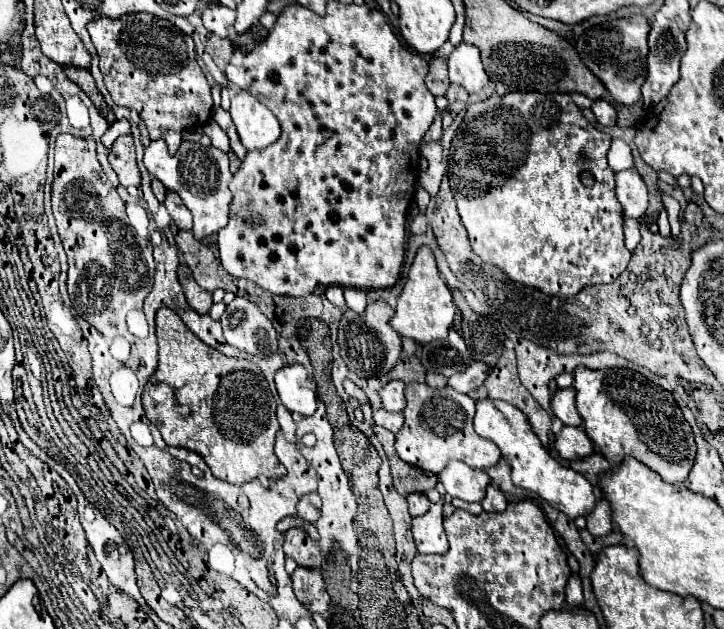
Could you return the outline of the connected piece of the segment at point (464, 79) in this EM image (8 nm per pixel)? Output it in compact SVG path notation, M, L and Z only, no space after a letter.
M466 42L458 44L448 56L448 72L450 82L464 86L470 94L482 92L482 88L490 82L480 60L480 50Z

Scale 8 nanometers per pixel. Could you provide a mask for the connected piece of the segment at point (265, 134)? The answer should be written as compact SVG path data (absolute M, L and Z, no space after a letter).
M238 92L232 98L230 114L246 150L262 150L280 138L276 116L248 92Z

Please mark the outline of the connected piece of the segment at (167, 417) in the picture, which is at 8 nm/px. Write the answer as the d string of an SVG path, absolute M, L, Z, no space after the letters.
M160 308L156 314L156 338L158 368L144 388L142 402L148 420L160 430L164 442L168 446L182 446L198 452L216 478L236 486L250 482L258 476L286 476L286 468L280 466L274 454L274 438L280 426L276 420L276 400L268 388L264 374L250 360L228 358L222 352L216 352L212 346L204 344L170 308Z

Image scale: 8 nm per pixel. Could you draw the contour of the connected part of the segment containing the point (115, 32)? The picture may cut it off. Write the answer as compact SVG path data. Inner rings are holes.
M144 12L116 20L100 16L88 24L88 32L98 52L100 72L112 100L140 114L150 132L150 140L166 138L168 150L174 154L188 126L210 120L210 84L196 62L194 42L172 22Z

